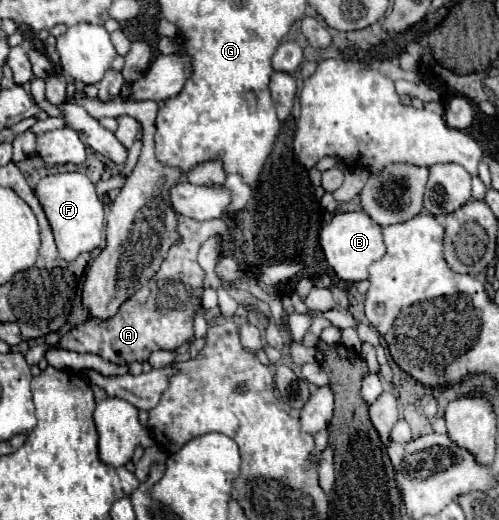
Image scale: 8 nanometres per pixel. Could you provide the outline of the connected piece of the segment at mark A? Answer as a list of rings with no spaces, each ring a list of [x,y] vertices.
[[[178,215],[178,243],[170,247],[160,271],[156,277],[140,291],[136,291],[122,307],[112,321],[88,319],[82,327],[66,333],[58,347],[70,349],[76,353],[94,353],[102,359],[126,365],[132,361],[148,361],[150,353],[158,349],[178,349],[184,341],[194,339],[192,317],[200,305],[204,271],[200,269],[196,255],[204,243],[204,223]]]

